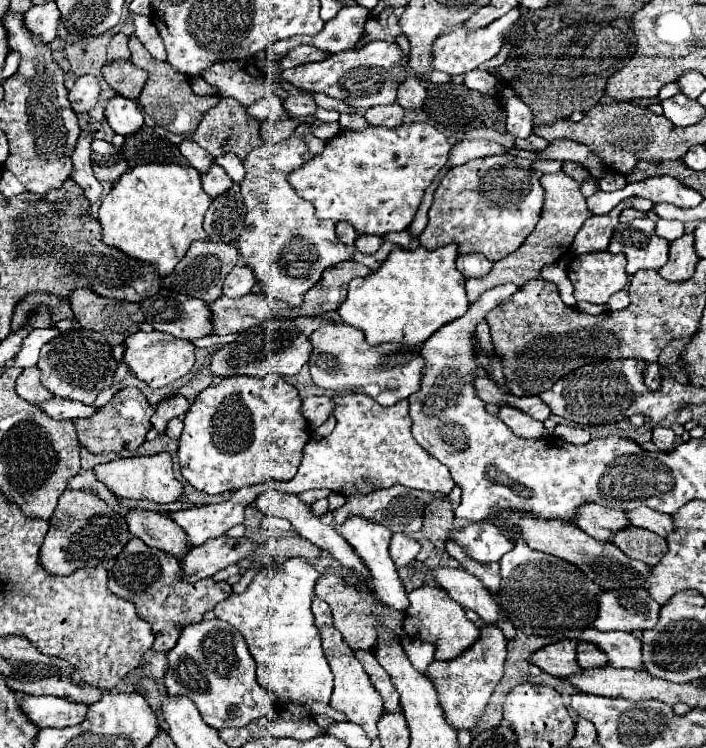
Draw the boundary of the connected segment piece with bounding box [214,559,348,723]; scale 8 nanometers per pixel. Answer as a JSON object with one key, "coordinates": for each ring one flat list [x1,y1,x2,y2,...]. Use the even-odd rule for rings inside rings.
{"coordinates":[[288,559,278,571,262,569,256,573,254,581,242,595,230,595,214,607,214,613,218,619,232,623,244,635,248,649,258,665,258,683,274,693,286,711,302,717,306,715,308,705,312,715,324,713,340,723,348,719,330,707,334,675,324,657,320,633,310,611,314,583,318,577,320,573,310,569,310,563,302,559]]}

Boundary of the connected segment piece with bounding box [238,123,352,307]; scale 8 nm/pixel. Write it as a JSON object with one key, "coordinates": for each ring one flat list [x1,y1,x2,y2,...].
{"coordinates":[[308,123,300,125,294,135,282,143,252,149,244,159,246,179,240,185,248,213,244,221,246,231,242,231,238,239,238,249,254,271,262,293,274,301,284,301,290,307,302,305,304,293,320,281,324,269,352,259,352,247,342,245,336,239,334,223,318,219,312,203,300,199,288,183,290,171,304,163,304,153,308,149,302,135,306,133,310,133]]}

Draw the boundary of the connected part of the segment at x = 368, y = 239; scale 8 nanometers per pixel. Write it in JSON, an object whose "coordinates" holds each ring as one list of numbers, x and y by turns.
{"coordinates":[[358,235,358,239,356,239,356,243,354,243,354,247,360,251,360,253,376,253,378,249,380,249,380,245,382,245,382,237,380,235]]}

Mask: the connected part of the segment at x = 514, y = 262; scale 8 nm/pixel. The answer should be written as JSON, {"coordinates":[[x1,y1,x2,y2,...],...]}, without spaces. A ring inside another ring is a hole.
{"coordinates":[[564,171,554,173,554,175,542,175,540,183,546,191,546,203,544,203,542,217,540,217,536,229,530,233,530,237,524,241,524,245,518,251,496,261,488,275,472,277,466,281,466,293,468,293,470,303,474,303,490,287,496,287,502,283,514,283,520,287,526,281,540,277,542,267,556,263,568,251,568,247,574,241,574,235,580,231,582,223,592,215,586,207,586,199,580,193,580,185,574,179,570,179]]}

